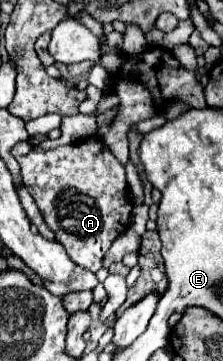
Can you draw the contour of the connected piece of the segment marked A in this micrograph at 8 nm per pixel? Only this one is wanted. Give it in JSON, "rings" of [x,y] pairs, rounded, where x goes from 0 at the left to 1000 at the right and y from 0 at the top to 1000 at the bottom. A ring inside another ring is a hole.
{"rings":[[[435,371],[238,416],[148,410],[130,427],[85,432],[76,449],[103,504],[202,620],[238,637],[247,665],[291,681],[300,709],[345,737],[435,753],[507,665],[578,626],[596,560],[578,548],[561,460]]]}

